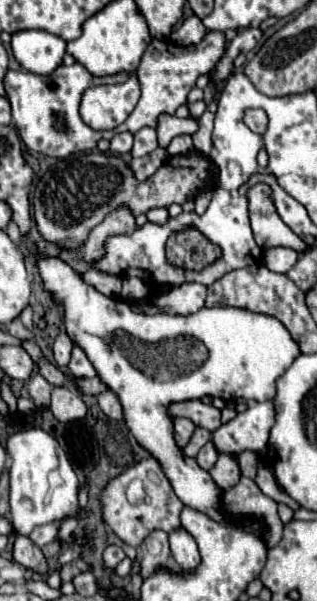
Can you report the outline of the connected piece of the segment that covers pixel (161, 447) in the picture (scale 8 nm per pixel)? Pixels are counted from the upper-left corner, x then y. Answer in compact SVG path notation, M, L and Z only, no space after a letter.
M61 258L41 260L39 272L45 282L45 288L61 304L69 338L73 340L73 344L85 350L99 378L119 396L123 404L127 428L139 440L139 444L161 462L179 500L185 506L191 506L207 514L211 520L223 526L233 526L253 536L261 536L265 530L263 528L265 524L261 520L245 518L237 526L231 524L223 508L223 498L221 498L223 490L213 482L209 472L203 470L195 460L181 456L181 448L177 448L173 440L173 424L165 412L165 404L173 400L191 400L191 398L203 398L203 396L223 398L223 400L247 398L247 400L257 400L257 402L273 400L277 394L277 378L281 378L281 374L299 356L299 348L295 340L291 338L291 334L287 332L287 328L273 316L261 316L255 312L245 312L241 308L229 308L229 306L201 308L199 312L189 314L189 316L169 316L161 312L153 316L145 316L145 314L133 312L125 300L113 300L109 296L99 294L95 288L85 284L79 272L75 272Z

